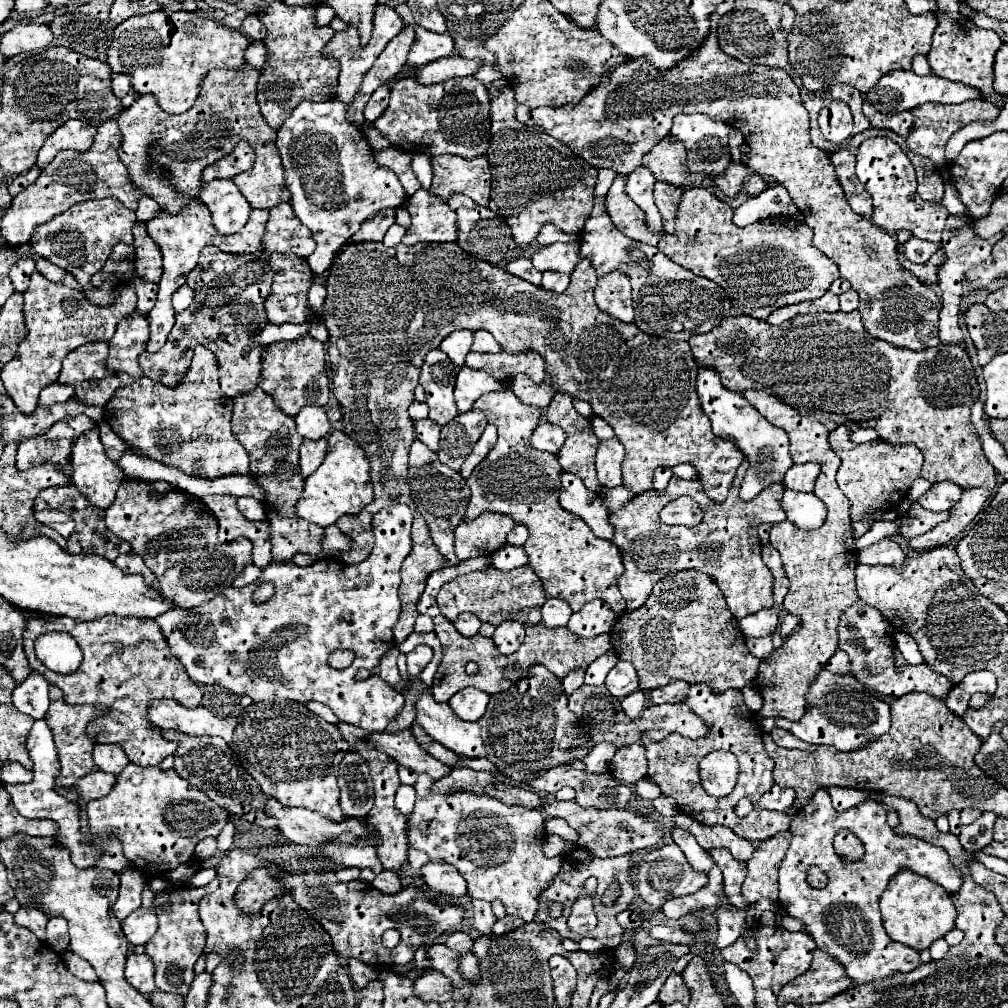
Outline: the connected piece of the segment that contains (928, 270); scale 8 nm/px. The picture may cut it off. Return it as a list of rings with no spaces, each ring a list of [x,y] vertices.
[[[939,249],[925,265],[915,265],[915,263],[911,263],[903,253],[899,253],[899,261],[901,261],[901,265],[903,265],[907,271],[911,271],[919,281],[927,281],[927,283],[935,285],[935,283],[937,283],[937,269],[939,269],[939,265],[941,265],[941,261],[943,261],[943,249]]]

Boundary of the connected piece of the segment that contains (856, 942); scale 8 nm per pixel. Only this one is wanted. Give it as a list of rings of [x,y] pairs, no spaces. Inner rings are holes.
[[[819,789],[809,805],[793,815],[789,831],[793,833],[793,839],[779,867],[779,903],[785,913],[801,919],[805,933],[815,939],[819,949],[841,963],[857,985],[917,969],[921,965],[919,953],[907,945],[891,941],[891,937],[885,933],[879,911],[879,897],[887,883],[905,867],[925,875],[935,883],[941,883],[949,893],[957,891],[961,885],[961,875],[951,865],[945,849],[925,843],[917,837],[895,835],[887,825],[887,811],[881,807],[881,803],[875,801],[863,801],[853,809],[837,813],[825,789]],[[841,829],[847,829],[861,839],[867,849],[863,861],[849,865],[843,863],[835,853],[833,837]],[[811,865],[817,865],[827,873],[829,883],[825,889],[813,889],[807,883],[805,871]]]

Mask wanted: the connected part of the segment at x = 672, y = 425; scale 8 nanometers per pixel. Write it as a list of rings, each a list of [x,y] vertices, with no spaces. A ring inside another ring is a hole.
[[[367,241],[367,243],[353,243],[353,245],[347,245],[347,247],[337,255],[335,263],[331,265],[331,275],[329,275],[329,279],[327,279],[327,299],[325,299],[325,307],[323,307],[323,313],[321,313],[321,319],[323,319],[323,323],[325,323],[327,329],[329,329],[329,363],[331,363],[331,371],[333,371],[333,373],[331,373],[331,383],[333,383],[333,393],[335,393],[339,405],[341,405],[343,411],[345,411],[345,415],[343,415],[343,431],[345,431],[361,449],[365,449],[365,453],[367,453],[367,457],[369,457],[369,461],[371,461],[371,481],[373,481],[373,487],[375,487],[375,499],[373,499],[373,503],[369,503],[359,515],[353,515],[353,517],[347,517],[347,515],[345,515],[345,517],[341,517],[341,519],[337,521],[337,527],[339,527],[347,537],[351,537],[351,541],[353,541],[353,549],[351,549],[349,553],[341,551],[341,559],[343,559],[345,563],[351,563],[351,565],[353,565],[353,563],[365,561],[367,555],[371,555],[371,549],[373,549],[373,531],[371,531],[371,519],[373,519],[373,515],[379,513],[381,507],[393,505],[393,501],[409,505],[414,517],[411,528],[413,547],[411,555],[405,559],[405,563],[403,563],[403,567],[401,567],[401,579],[403,579],[403,583],[401,583],[401,587],[399,587],[399,599],[401,599],[403,611],[401,611],[399,621],[397,621],[397,625],[395,625],[395,629],[393,629],[393,637],[395,637],[395,643],[397,643],[397,645],[403,643],[403,641],[413,633],[415,617],[419,615],[419,613],[417,613],[417,601],[419,601],[419,597],[421,597],[421,593],[423,593],[423,589],[425,589],[425,581],[427,581],[429,573],[433,573],[433,569],[441,569],[441,565],[447,565],[445,557],[441,557],[441,553],[439,553],[439,551],[435,549],[435,545],[433,545],[433,539],[431,539],[431,535],[429,535],[429,527],[427,527],[425,520],[419,513],[416,513],[415,503],[413,499],[411,499],[411,491],[409,491],[409,485],[407,485],[409,445],[411,445],[411,443],[415,441],[415,437],[417,437],[417,433],[415,433],[415,429],[413,429],[413,419],[409,417],[407,409],[409,409],[409,405],[411,405],[413,399],[415,399],[415,397],[413,397],[413,389],[415,389],[417,383],[419,383],[419,369],[421,369],[421,365],[423,365],[423,361],[425,361],[425,355],[427,355],[431,349],[437,349],[439,343],[441,343],[449,333],[453,333],[455,329],[469,329],[469,331],[481,331],[481,329],[483,329],[483,331],[489,331],[489,333],[497,339],[497,343],[499,343],[505,351],[509,351],[509,353],[523,353],[523,351],[535,351],[535,353],[539,353],[539,355],[543,357],[543,361],[545,361],[545,373],[549,373],[549,381],[533,383],[527,375],[519,375],[519,377],[513,381],[513,385],[511,385],[513,393],[515,393],[523,403],[537,405],[537,407],[541,407],[541,409],[545,409],[545,407],[549,405],[549,401],[553,399],[553,395],[555,395],[557,391],[563,391],[563,393],[571,395],[573,399],[587,401],[587,403],[591,405],[591,409],[593,409],[593,415],[605,419],[605,421],[613,427],[615,437],[617,437],[617,439],[623,443],[623,447],[625,447],[623,487],[627,487],[629,491],[633,491],[633,495],[639,495],[639,493],[645,493],[645,491],[651,489],[653,471],[655,471],[659,465],[675,467],[675,465],[679,465],[679,463],[691,463],[691,465],[695,465],[697,471],[699,471],[699,481],[703,483],[705,493],[707,493],[713,501],[725,501],[727,491],[729,491],[729,485],[731,485],[731,481],[733,481],[733,477],[735,477],[735,471],[737,471],[737,467],[741,465],[741,461],[743,461],[745,457],[743,457],[741,453],[737,453],[735,445],[729,445],[727,439],[721,439],[721,437],[713,435],[713,431],[711,431],[709,417],[705,417],[705,411],[701,409],[701,403],[699,403],[699,397],[697,397],[697,369],[699,369],[699,365],[697,365],[697,361],[695,361],[695,357],[693,357],[693,353],[691,353],[691,349],[689,349],[689,343],[687,343],[687,341],[671,341],[671,339],[667,341],[667,339],[661,339],[661,337],[645,335],[643,331],[639,331],[637,325],[633,325],[633,323],[621,323],[621,321],[617,321],[617,319],[613,319],[613,317],[601,313],[601,309],[597,309],[597,305],[595,305],[595,301],[593,301],[593,289],[595,289],[595,285],[597,285],[597,275],[595,275],[595,269],[591,267],[589,261],[581,261],[581,263],[577,265],[577,269],[571,273],[571,283],[569,283],[569,287],[567,287],[565,293],[553,293],[553,291],[547,291],[547,289],[543,289],[543,287],[535,287],[535,285],[531,285],[531,283],[527,283],[527,281],[521,281],[521,279],[509,275],[505,269],[499,269],[497,265],[491,265],[491,263],[487,263],[487,261],[479,261],[479,259],[475,259],[475,257],[469,257],[463,249],[459,249],[457,243],[441,243],[441,245],[437,245],[437,243],[433,243],[433,245],[429,245],[429,243],[417,243],[417,245],[411,245],[411,247],[399,243],[397,247],[391,247],[391,249],[387,249],[383,243],[373,243],[373,241]]]

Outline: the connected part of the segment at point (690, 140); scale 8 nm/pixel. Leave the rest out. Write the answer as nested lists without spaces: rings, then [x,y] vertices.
[[[677,115],[673,119],[671,133],[683,141],[687,147],[687,169],[689,173],[707,173],[707,175],[719,175],[725,171],[725,167],[731,163],[729,157],[729,143],[727,133],[729,125],[721,121],[713,121],[709,115]]]

